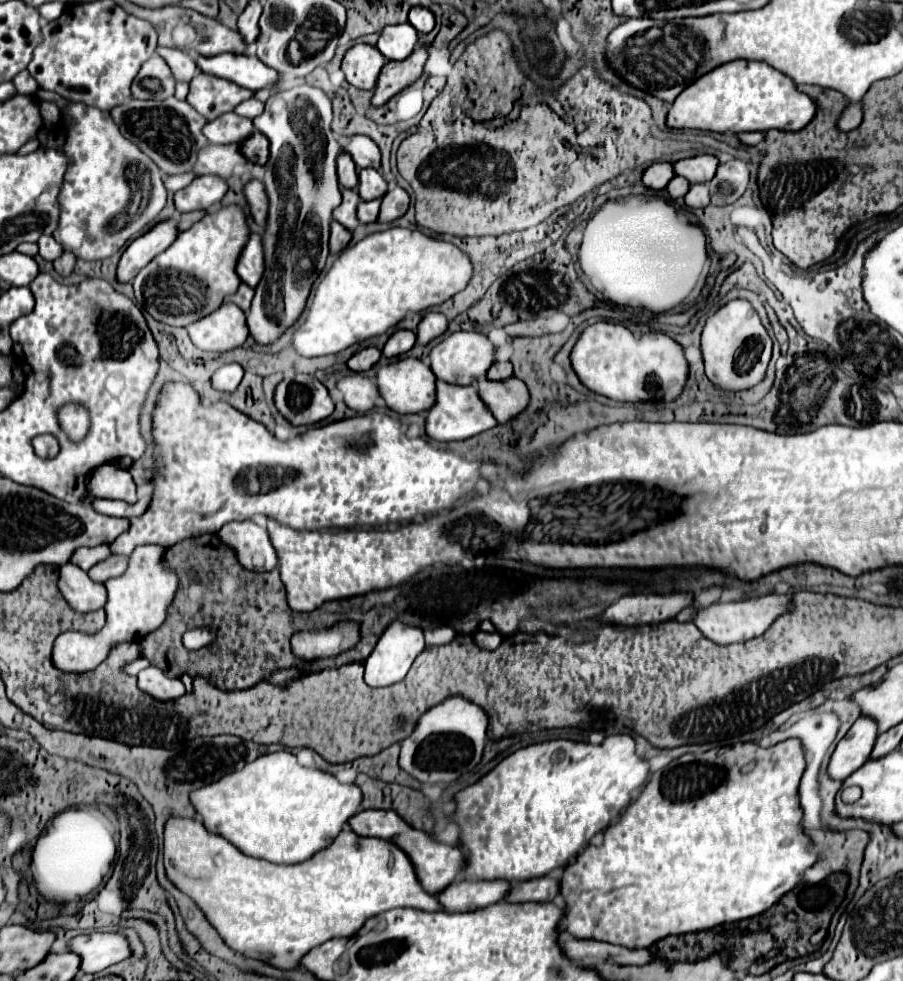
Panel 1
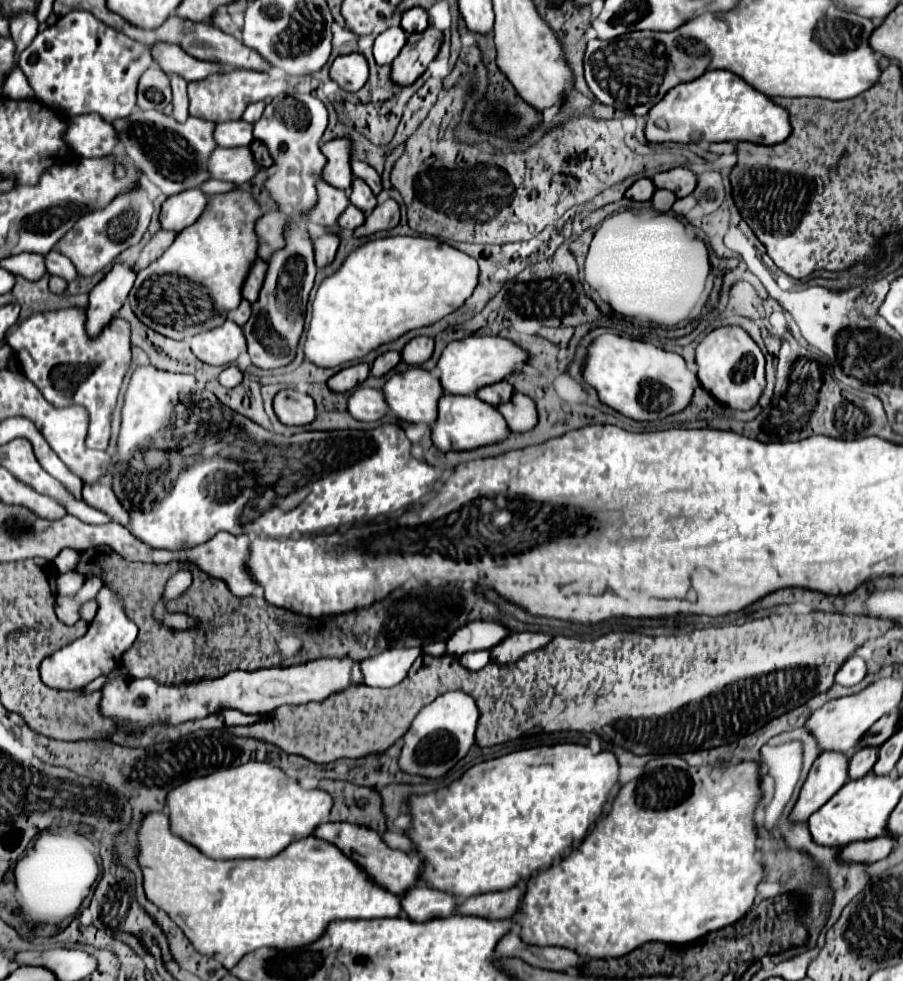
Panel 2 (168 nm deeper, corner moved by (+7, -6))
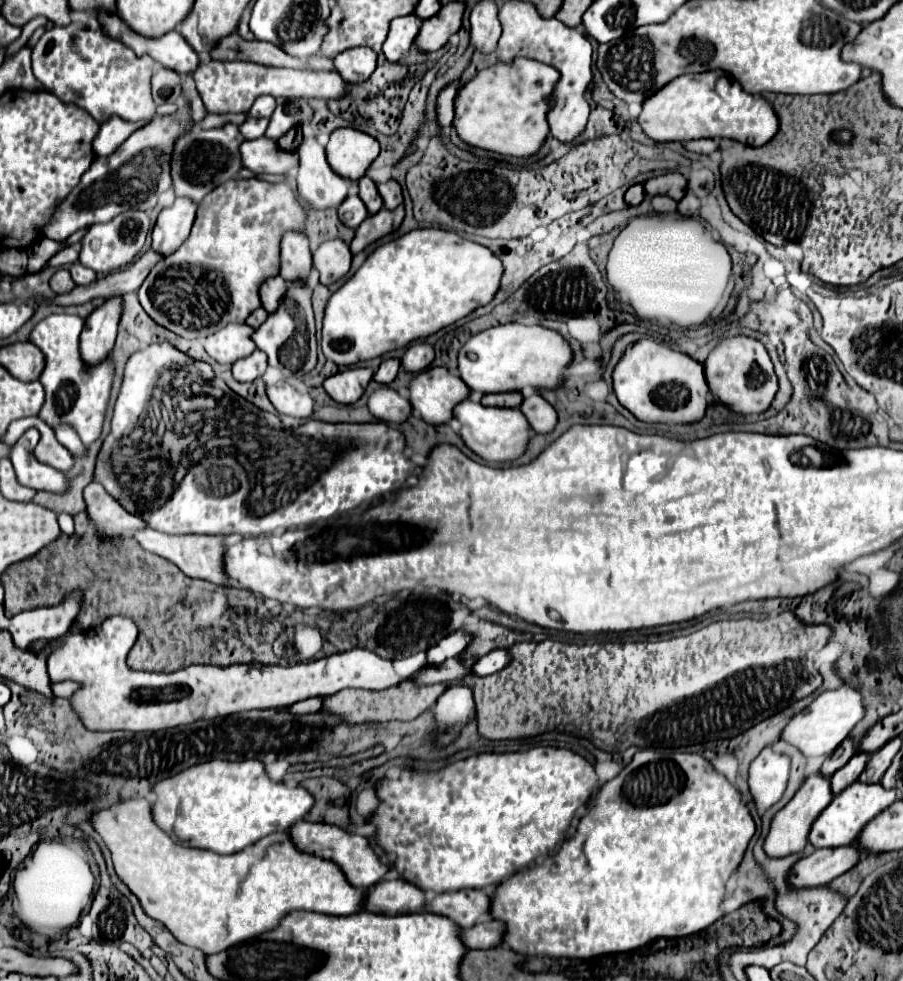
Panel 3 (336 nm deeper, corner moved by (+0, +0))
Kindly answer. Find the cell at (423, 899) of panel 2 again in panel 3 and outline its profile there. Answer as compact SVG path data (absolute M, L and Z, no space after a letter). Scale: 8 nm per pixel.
M383 880L377 888L369 890L369 910L377 914L413 914L425 910L425 892L407 880Z

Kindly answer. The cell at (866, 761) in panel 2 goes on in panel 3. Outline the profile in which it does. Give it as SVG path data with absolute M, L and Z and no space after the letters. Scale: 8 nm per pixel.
M859 752L859 754L853 756L843 768L839 768L839 770L831 776L833 794L837 794L837 792L841 792L843 788L847 788L849 784L853 784L853 782L859 778L859 774L863 772L867 760L869 760L869 754L867 754L867 752Z

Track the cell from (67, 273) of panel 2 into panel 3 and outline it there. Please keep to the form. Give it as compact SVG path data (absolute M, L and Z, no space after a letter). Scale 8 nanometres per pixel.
M73 262L73 264L71 264L71 268L69 268L69 272L71 272L73 282L75 282L75 284L81 284L81 286L91 284L91 282L95 280L95 276L97 276L93 270L85 268L85 266L83 266L83 264L79 264L79 262Z

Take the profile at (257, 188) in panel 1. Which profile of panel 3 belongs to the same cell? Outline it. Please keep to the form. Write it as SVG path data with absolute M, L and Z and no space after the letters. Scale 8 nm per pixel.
M289 230L281 238L281 270L279 274L285 280L293 280L293 276L305 276L311 270L311 250L309 238L303 232Z

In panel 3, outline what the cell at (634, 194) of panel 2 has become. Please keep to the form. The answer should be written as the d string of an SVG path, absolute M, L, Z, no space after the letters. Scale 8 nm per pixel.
M633 184L633 186L625 192L625 202L631 204L631 206L641 204L643 198L645 198L645 188L643 188L643 184Z

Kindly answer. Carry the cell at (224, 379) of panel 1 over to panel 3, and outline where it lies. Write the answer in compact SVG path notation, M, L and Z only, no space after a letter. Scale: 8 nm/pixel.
M255 350L253 354L239 358L233 364L233 378L237 382L251 382L255 378L259 378L267 368L267 356L261 350Z

